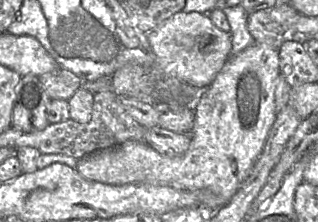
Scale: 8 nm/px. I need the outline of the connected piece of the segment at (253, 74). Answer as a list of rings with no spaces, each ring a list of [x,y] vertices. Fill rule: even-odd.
[[[254,42],[240,53],[231,55],[211,84],[199,93],[197,101],[191,106],[195,121],[190,145],[184,154],[169,157],[157,152],[146,142],[127,141],[82,157],[76,169],[86,179],[110,185],[146,183],[191,191],[210,191],[226,204],[249,177],[276,119],[275,89],[279,75],[279,48]]]

